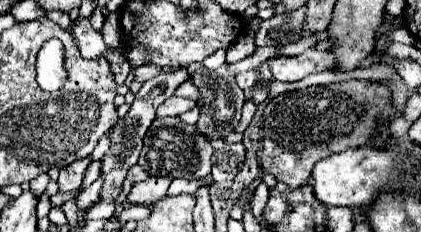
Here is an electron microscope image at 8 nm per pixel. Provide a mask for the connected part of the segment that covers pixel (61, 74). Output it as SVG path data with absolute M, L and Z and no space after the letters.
M60 40L44 42L44 46L38 52L38 58L36 58L38 84L48 92L56 92L66 82L68 74L64 70L62 56L64 56L64 48Z

